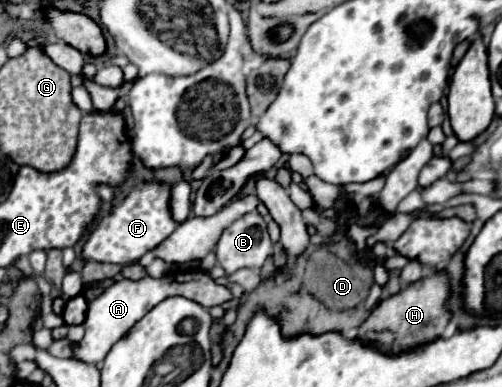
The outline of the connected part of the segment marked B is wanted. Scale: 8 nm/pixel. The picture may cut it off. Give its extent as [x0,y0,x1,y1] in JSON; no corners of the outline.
[215,213,287,273]

